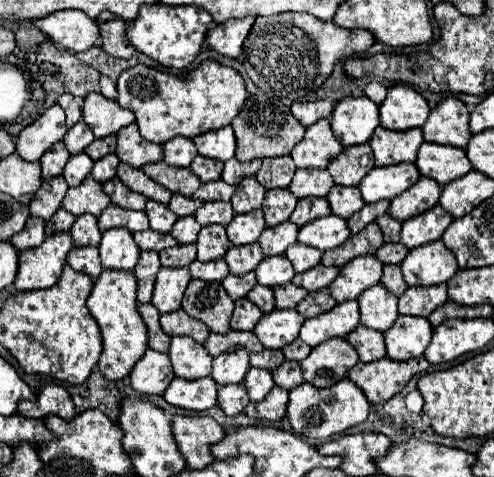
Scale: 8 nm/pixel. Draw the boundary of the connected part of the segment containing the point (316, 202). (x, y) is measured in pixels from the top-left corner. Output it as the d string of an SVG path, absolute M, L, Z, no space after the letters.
M305 198L297 202L295 212L291 214L291 222L295 222L297 226L305 226L307 222L329 214L331 214L331 208L327 204L327 198Z

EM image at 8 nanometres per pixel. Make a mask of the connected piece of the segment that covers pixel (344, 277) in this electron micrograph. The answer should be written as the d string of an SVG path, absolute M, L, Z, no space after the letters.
M373 254L357 256L341 268L341 274L333 280L329 292L337 302L353 300L363 290L379 284L381 274L383 274L383 264L377 262Z

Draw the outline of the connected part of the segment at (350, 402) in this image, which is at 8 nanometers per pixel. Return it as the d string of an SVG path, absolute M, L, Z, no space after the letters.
M347 378L333 384L331 388L313 388L311 384L303 382L289 392L287 404L287 418L295 434L305 438L329 438L333 434L345 432L351 426L361 424L369 414L369 402L365 394L361 394L359 386L353 386Z

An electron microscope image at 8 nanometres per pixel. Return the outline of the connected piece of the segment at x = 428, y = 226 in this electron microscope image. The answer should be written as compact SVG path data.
M437 204L431 210L415 216L413 220L403 222L401 242L407 248L417 248L421 244L439 240L451 222L453 222L453 216Z

